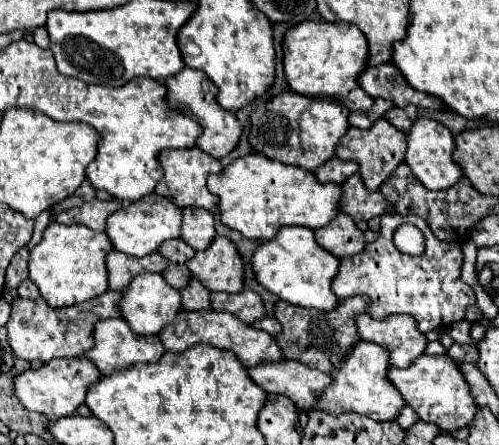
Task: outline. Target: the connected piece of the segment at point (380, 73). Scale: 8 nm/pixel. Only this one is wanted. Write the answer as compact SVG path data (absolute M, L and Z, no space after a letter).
M383 63L377 67L367 67L363 73L359 73L357 83L369 97L383 97L391 101L395 107L427 107L427 109L443 109L445 105L427 93L415 91L407 85L405 77L393 63Z

